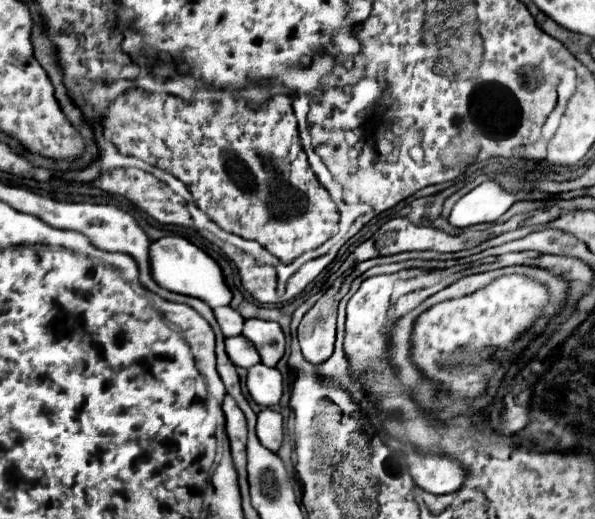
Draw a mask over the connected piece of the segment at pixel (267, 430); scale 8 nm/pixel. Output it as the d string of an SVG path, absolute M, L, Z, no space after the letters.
M263 408L257 414L257 436L265 448L277 452L283 444L283 418L271 408Z

